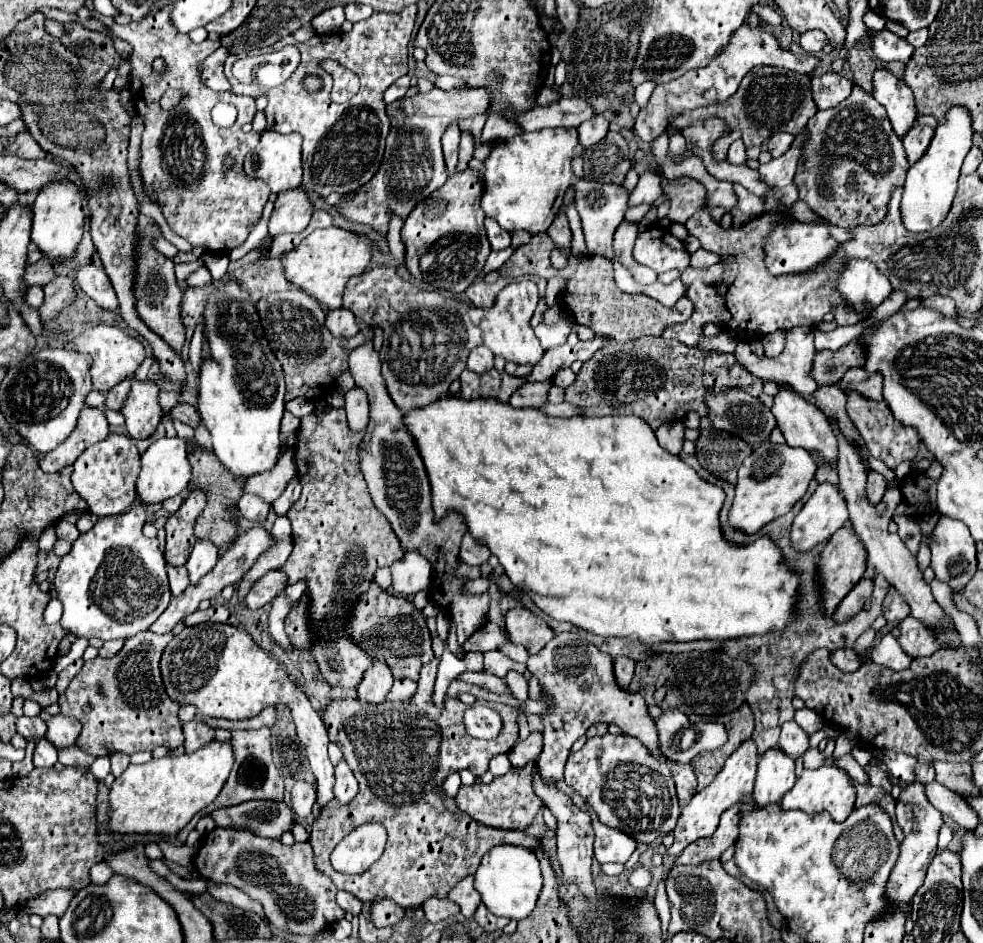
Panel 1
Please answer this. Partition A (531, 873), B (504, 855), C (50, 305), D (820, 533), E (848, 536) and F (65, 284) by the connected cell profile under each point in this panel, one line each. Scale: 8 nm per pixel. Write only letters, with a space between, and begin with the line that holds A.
A B
C F
D
E

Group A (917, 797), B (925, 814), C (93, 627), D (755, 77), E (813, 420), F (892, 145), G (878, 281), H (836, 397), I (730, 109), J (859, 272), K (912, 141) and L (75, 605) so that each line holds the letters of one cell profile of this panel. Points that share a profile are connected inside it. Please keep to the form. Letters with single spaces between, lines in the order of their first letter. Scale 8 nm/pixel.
A B
C L
D I
E
F
G J
H
K

